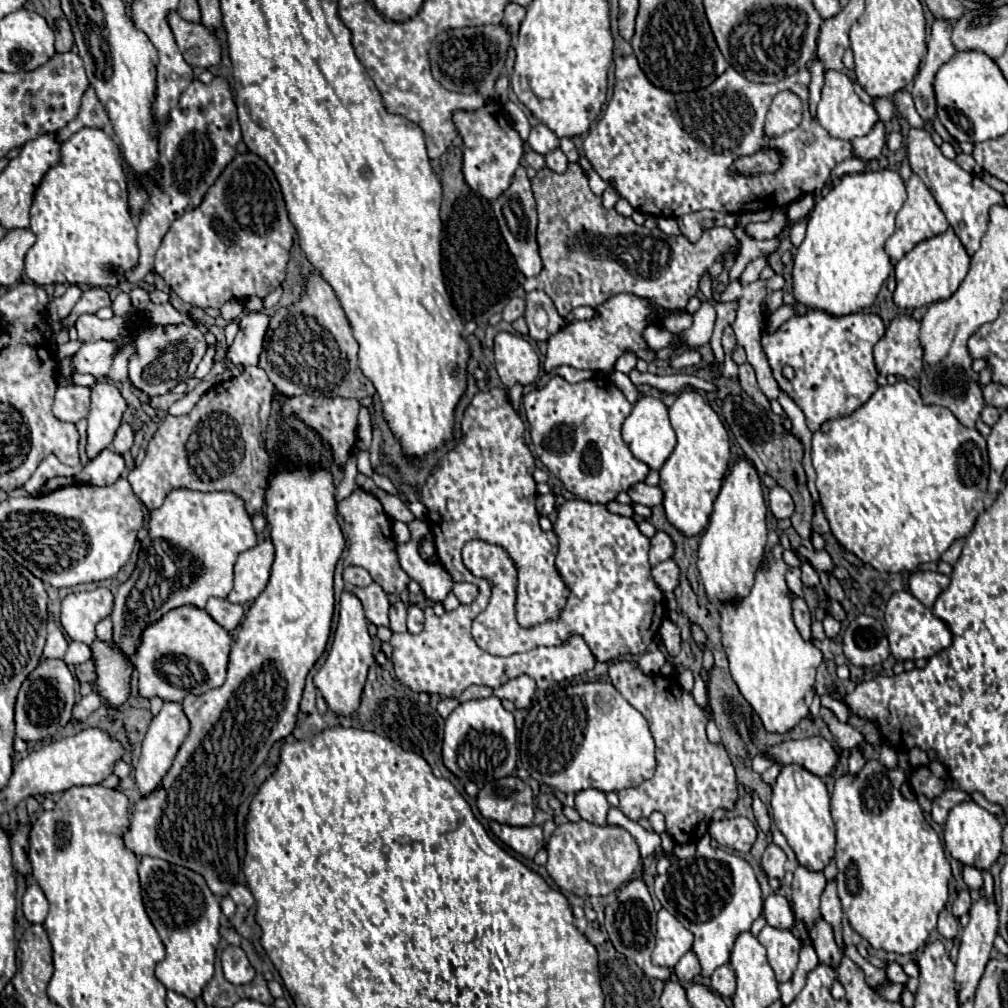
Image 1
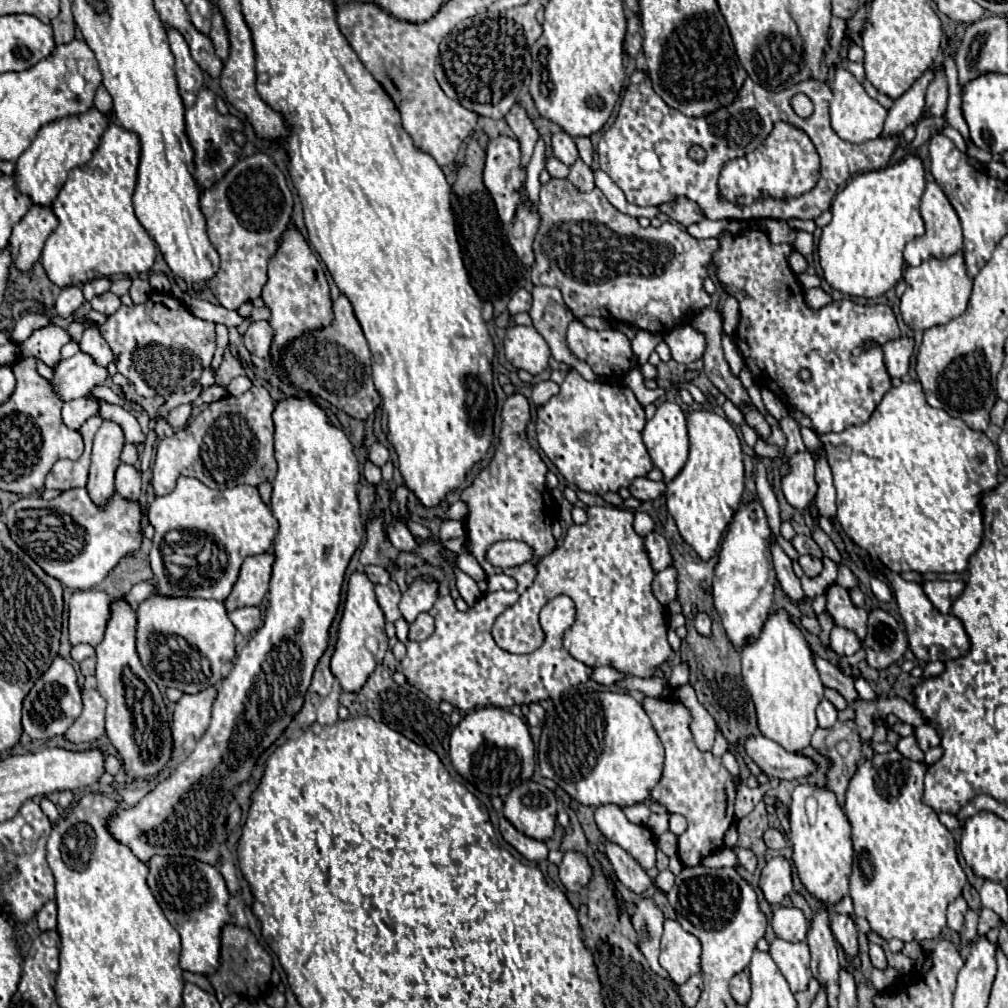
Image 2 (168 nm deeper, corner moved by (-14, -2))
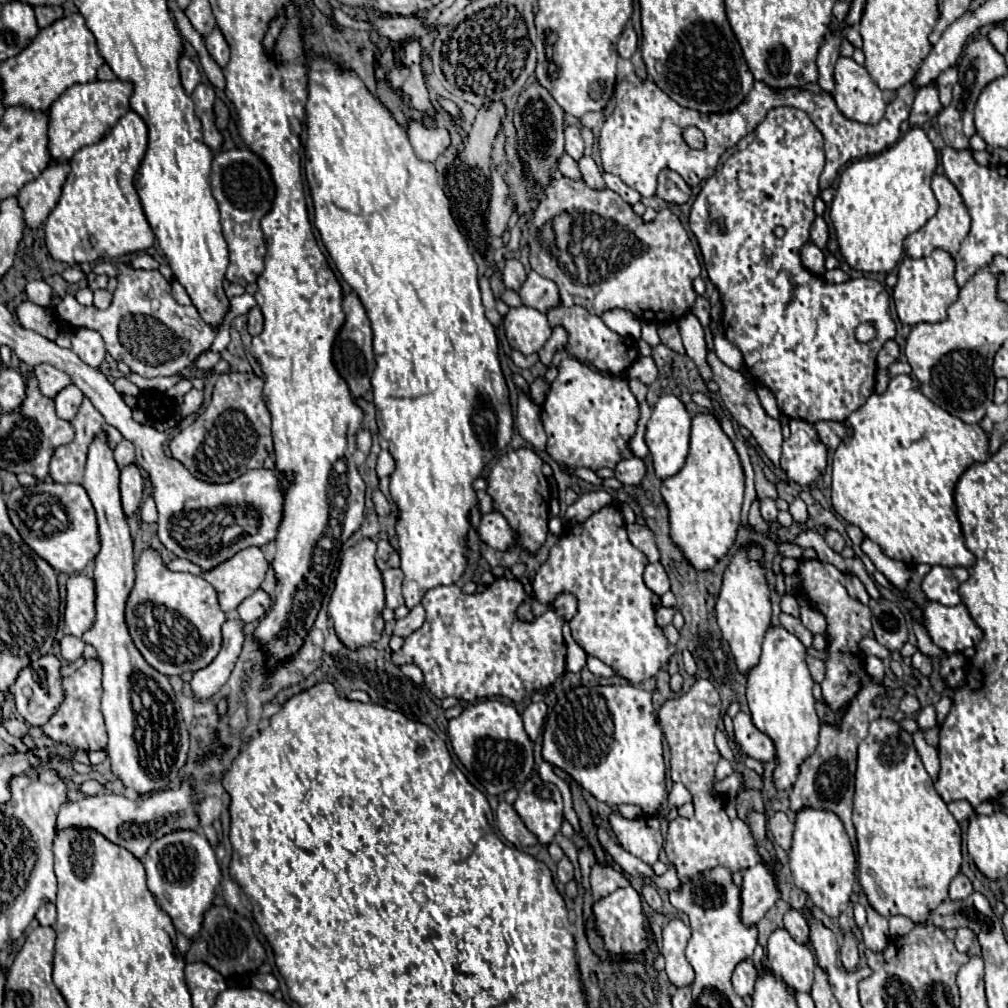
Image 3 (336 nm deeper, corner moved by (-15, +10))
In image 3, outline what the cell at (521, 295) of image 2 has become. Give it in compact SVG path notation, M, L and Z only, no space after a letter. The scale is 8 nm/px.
M509 258L505 260L505 272L503 272L503 284L511 290L519 290L519 286L525 282L527 274L525 274L525 268L519 260L515 258Z

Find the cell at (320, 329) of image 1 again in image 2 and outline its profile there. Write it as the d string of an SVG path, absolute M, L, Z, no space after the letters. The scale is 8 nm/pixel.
M344 294L334 300L332 310L332 324L304 332L290 344L278 346L270 360L270 370L296 392L302 390L310 396L330 402L352 418L366 420L382 404L382 396L372 382L370 350L362 328L354 316L352 304Z

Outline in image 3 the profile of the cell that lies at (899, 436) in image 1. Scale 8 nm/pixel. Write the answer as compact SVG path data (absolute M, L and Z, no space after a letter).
M897 376L889 382L883 394L871 394L867 402L845 420L845 424L851 428L851 434L843 438L833 454L831 500L835 512L849 524L859 526L867 538L881 546L885 556L899 560L909 568L915 568L917 564L971 568L975 556L965 546L953 504L953 490L959 476L971 464L989 458L989 440L981 426L965 424L935 406L919 392L917 382L911 376Z

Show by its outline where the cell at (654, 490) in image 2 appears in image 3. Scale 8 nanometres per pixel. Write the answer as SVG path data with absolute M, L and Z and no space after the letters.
M623 458L623 462L617 462L615 466L615 478L621 484L639 484L645 476L645 464L641 458Z

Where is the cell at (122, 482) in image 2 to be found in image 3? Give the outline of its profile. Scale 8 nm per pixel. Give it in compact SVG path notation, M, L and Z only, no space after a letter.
M127 466L121 472L121 502L123 502L123 512L125 516L133 516L139 506L141 506L141 496L143 496L143 478L139 468Z

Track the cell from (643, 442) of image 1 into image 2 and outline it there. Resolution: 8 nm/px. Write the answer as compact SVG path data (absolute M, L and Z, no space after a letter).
M662 402L646 422L642 440L654 466L662 470L664 482L670 482L688 460L686 416L682 408L676 402Z

